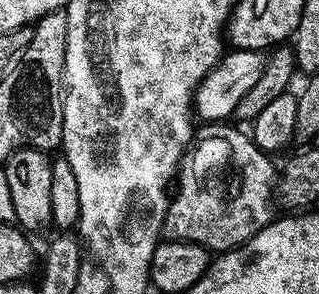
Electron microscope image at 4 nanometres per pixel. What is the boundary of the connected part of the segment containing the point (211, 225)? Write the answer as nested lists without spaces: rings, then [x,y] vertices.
[[[214,121],[206,127],[197,132],[196,138],[189,151],[186,152],[186,156],[182,159],[182,165],[178,169],[176,176],[176,186],[172,191],[172,198],[170,201],[170,208],[166,214],[166,226],[164,228],[165,234],[170,239],[179,239],[185,243],[198,243],[201,247],[205,247],[207,251],[211,253],[221,253],[224,251],[230,251],[234,247],[240,247],[243,243],[247,243],[253,235],[260,233],[260,229],[265,227],[272,222],[275,218],[276,212],[273,211],[273,207],[276,207],[276,163],[274,163],[269,154],[265,151],[261,151],[259,147],[254,143],[253,138],[249,134],[246,135],[237,126],[229,127],[231,124],[226,121]]]

